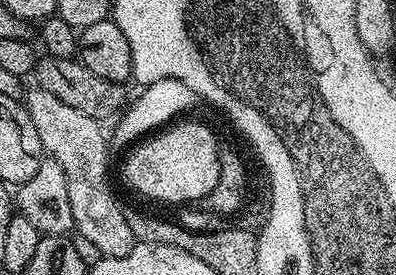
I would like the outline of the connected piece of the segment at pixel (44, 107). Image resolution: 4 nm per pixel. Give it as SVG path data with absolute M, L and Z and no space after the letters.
M36 86L26 91L24 104L31 114L31 120L39 133L42 149L55 159L67 174L67 194L70 195L71 214L74 229L81 235L90 239L94 245L99 247L102 257L123 257L129 253L135 243L131 228L127 224L124 207L120 205L117 196L109 182L109 142L100 121L91 118L90 115L68 106L62 100Z

